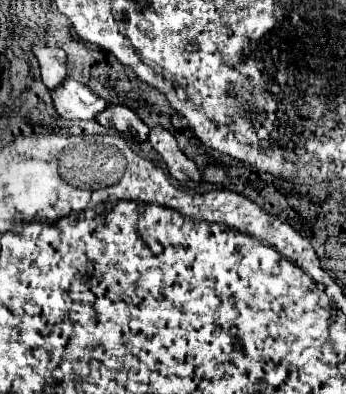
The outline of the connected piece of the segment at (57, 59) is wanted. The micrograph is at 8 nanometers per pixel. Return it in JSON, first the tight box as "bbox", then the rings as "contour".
{"bbox":[31,47,67,89],"contour":[[[31,47],[33,55],[39,61],[39,69],[41,69],[41,81],[53,89],[57,87],[57,83],[61,83],[61,79],[67,77],[65,69],[67,69],[67,57],[65,51],[59,47]]]}

